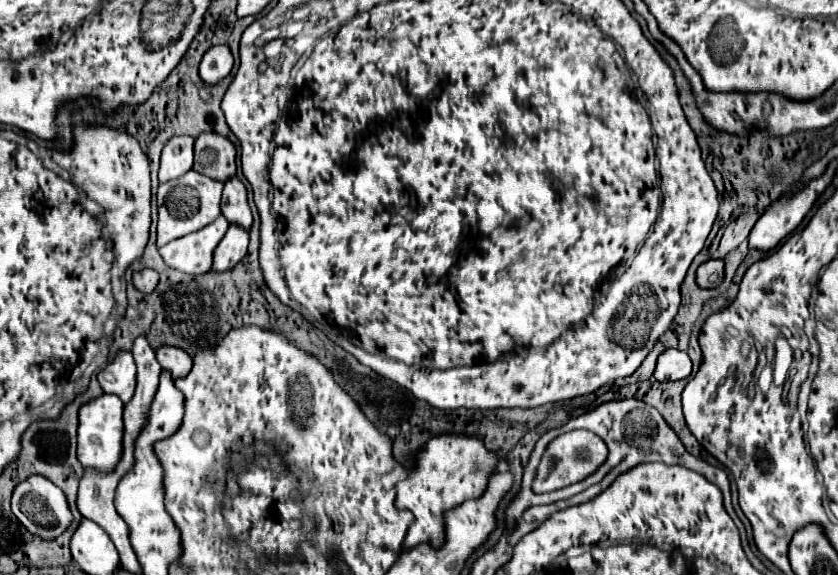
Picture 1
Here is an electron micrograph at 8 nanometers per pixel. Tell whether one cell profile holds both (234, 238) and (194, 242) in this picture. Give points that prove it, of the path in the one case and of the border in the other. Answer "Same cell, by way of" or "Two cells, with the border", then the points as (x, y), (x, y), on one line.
Two cells, with the border (213, 269), (212, 262), (215, 249), (225, 236), (230, 224)

